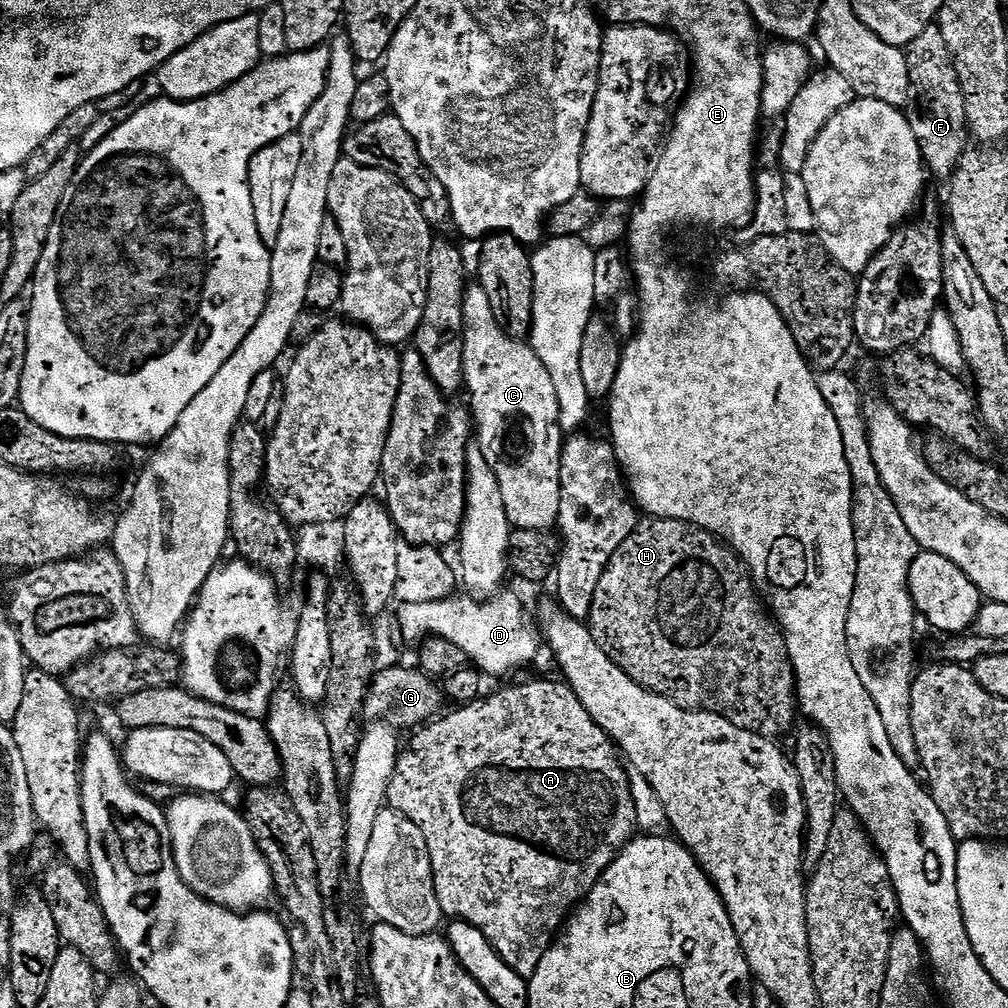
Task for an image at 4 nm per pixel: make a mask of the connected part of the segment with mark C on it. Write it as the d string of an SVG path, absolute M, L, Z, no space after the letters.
M479 282L469 283L464 290L464 388L472 395L470 412L478 431L478 447L486 454L502 486L502 500L506 502L506 514L513 529L555 529L560 509L560 463L566 439L560 427L558 394L554 394L550 370L546 370L531 343L510 338L498 326L490 298Z

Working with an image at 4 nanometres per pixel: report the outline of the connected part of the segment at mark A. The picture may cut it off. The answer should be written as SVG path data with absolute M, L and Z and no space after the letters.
M532 680L529 684L516 684L489 695L475 703L457 707L449 716L441 715L415 733L412 745L405 747L396 762L396 773L388 787L387 807L401 812L414 826L422 830L430 850L434 870L434 890L438 894L440 909L445 917L464 920L482 930L494 950L519 976L531 978L538 970L538 962L553 944L554 937L563 929L570 913L587 900L602 874L616 861L618 850L625 848L637 835L634 794L630 792L628 768L612 740L586 714L586 706L578 702L578 694L566 682Z

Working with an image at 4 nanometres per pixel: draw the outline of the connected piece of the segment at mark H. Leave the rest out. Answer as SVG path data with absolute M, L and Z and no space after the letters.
M654 516L641 519L630 534L630 538L626 538L626 542L622 542L622 546L618 546L618 550L610 558L602 582L594 594L592 613L588 616L587 623L591 627L592 637L596 639L598 646L602 646L602 650L606 650L609 658L646 690L665 696L679 708L685 708L687 712L713 712L734 722L734 726L742 730L756 732L759 736L780 738L776 736L786 735L791 730L796 716L798 717L798 700L794 695L796 674L792 670L788 647L780 625L770 615L769 609L760 608L760 604L762 605L762 600L747 564L739 559L720 537L707 532L704 528L699 528L696 524L689 524L687 520L671 520Z

